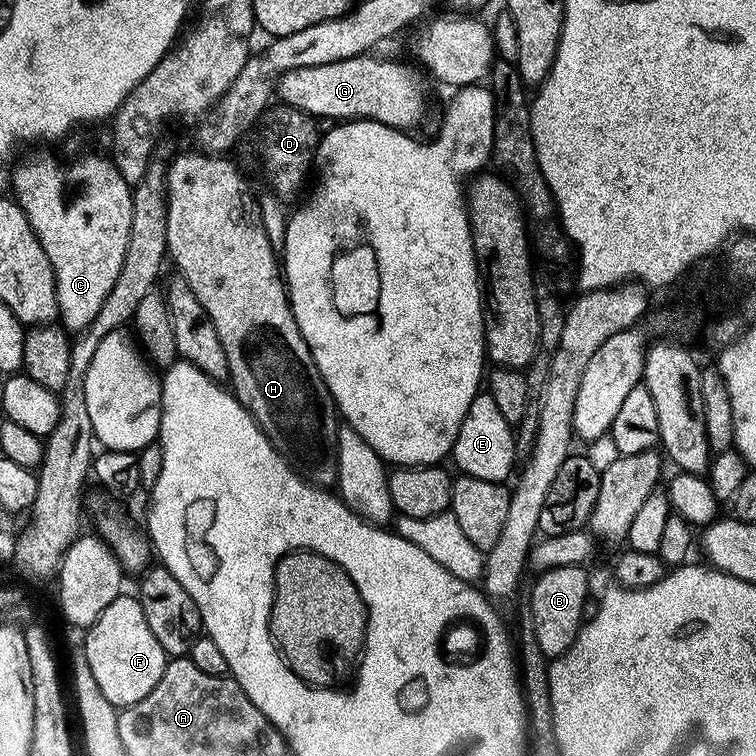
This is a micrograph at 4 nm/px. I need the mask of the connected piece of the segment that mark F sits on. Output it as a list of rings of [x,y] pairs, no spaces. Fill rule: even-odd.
[[[121,594],[102,610],[100,617],[87,629],[88,637],[84,640],[82,651],[86,662],[90,662],[90,671],[98,681],[102,695],[113,704],[117,710],[134,706],[134,702],[142,702],[164,673],[166,655],[154,636],[150,625],[146,622],[137,597]]]

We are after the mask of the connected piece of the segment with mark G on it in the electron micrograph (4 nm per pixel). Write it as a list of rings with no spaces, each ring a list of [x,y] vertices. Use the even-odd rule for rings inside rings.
[[[376,54],[346,58],[342,62],[330,62],[326,66],[295,68],[277,79],[274,92],[277,97],[281,96],[284,99],[281,101],[287,107],[297,108],[298,111],[317,117],[321,121],[373,120],[391,128],[412,130],[415,124],[424,120],[424,84],[420,81],[419,74],[396,60],[379,60]]]

